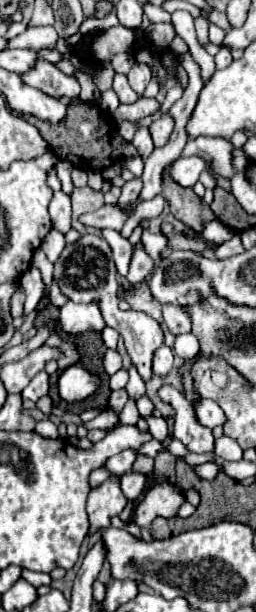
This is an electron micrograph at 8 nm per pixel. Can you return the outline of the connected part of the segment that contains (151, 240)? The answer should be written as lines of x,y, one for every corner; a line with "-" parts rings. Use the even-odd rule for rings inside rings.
144,231
142,233
142,243
144,243
144,249
152,255
152,257
156,257
156,265
160,263
160,251
164,251
166,249
166,237
164,235
154,235
154,233
150,233
150,231

